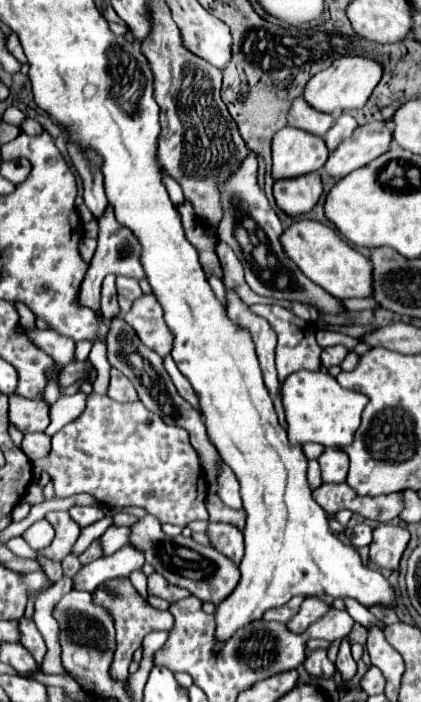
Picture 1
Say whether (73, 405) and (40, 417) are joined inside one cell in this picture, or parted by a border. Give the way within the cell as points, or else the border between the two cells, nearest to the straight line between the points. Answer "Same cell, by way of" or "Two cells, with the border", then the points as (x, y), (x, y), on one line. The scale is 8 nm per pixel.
Two cells, with the border (44, 432), (44, 430), (46, 430), (46, 428), (51, 424), (51, 411), (53, 407)

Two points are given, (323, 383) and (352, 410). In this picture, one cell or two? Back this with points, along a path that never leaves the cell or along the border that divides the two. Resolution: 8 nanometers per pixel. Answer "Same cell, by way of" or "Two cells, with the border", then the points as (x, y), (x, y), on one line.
Same cell, by way of (340, 394)

